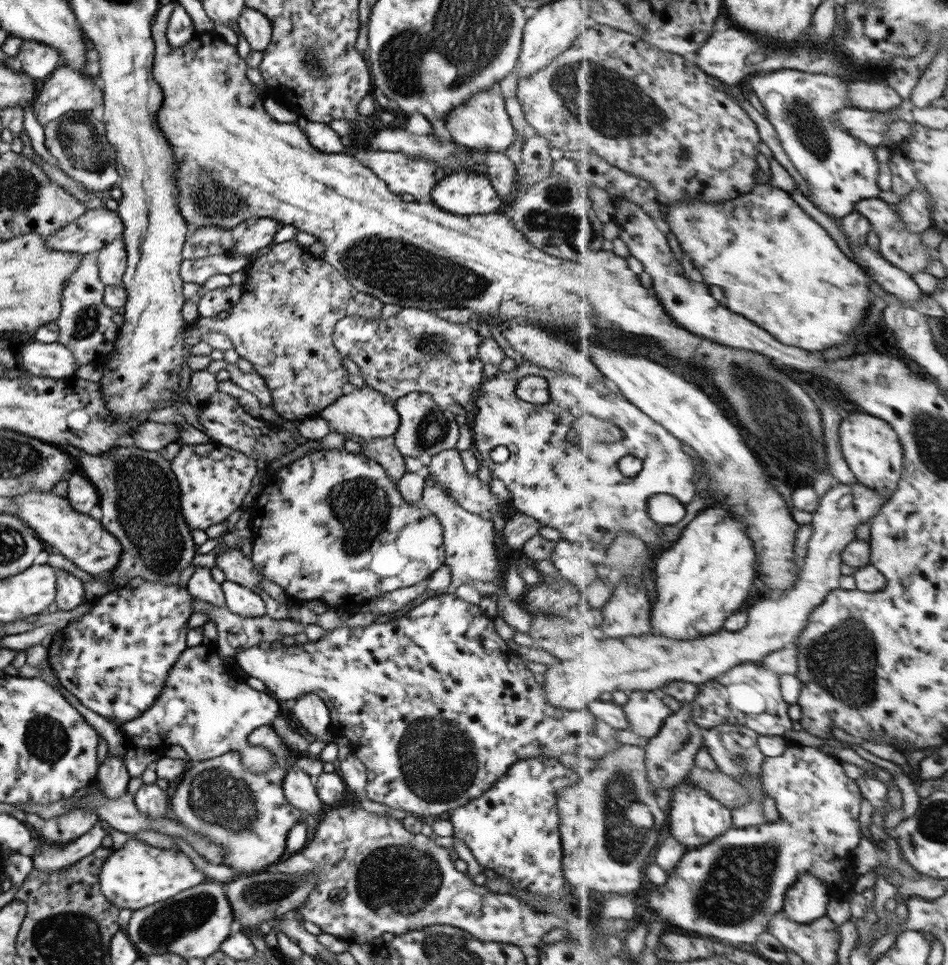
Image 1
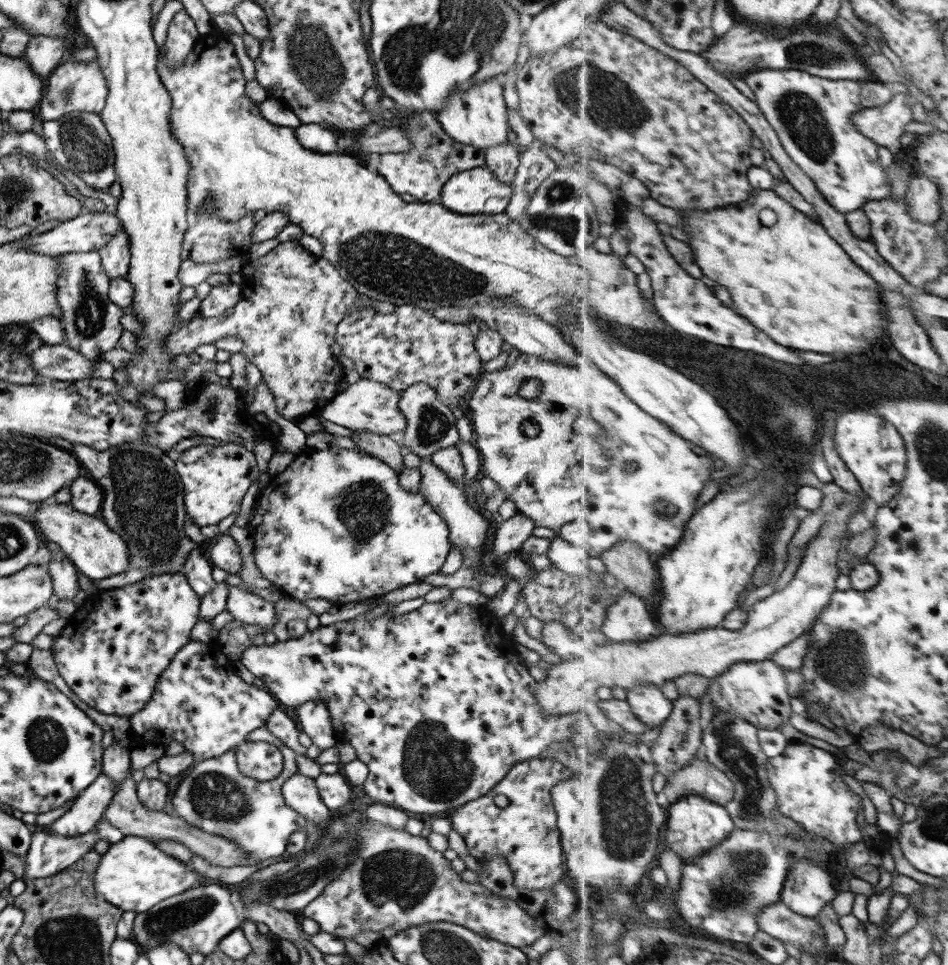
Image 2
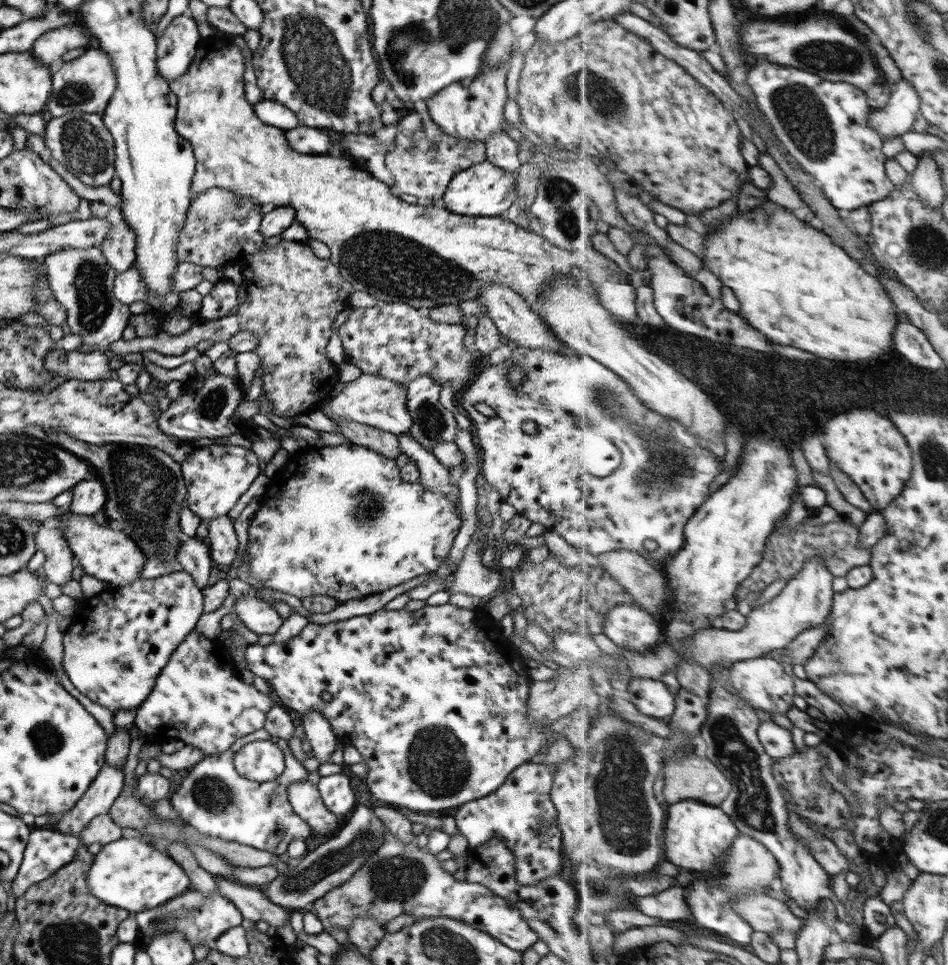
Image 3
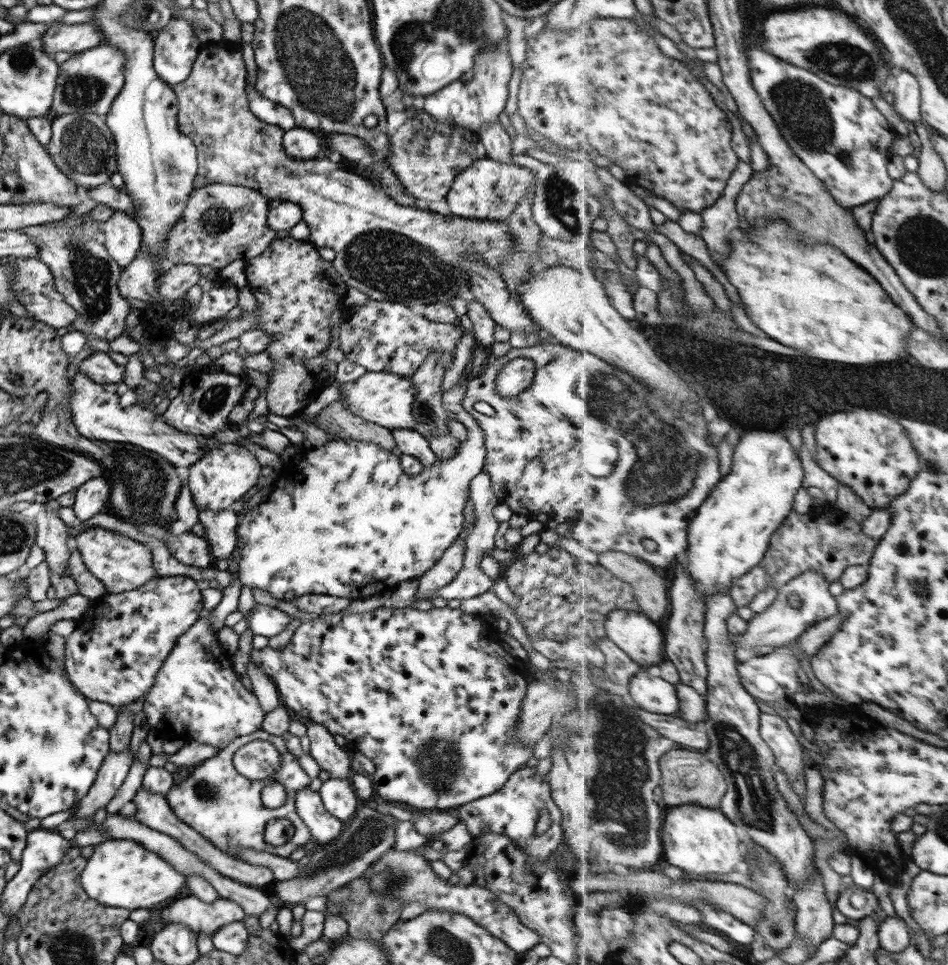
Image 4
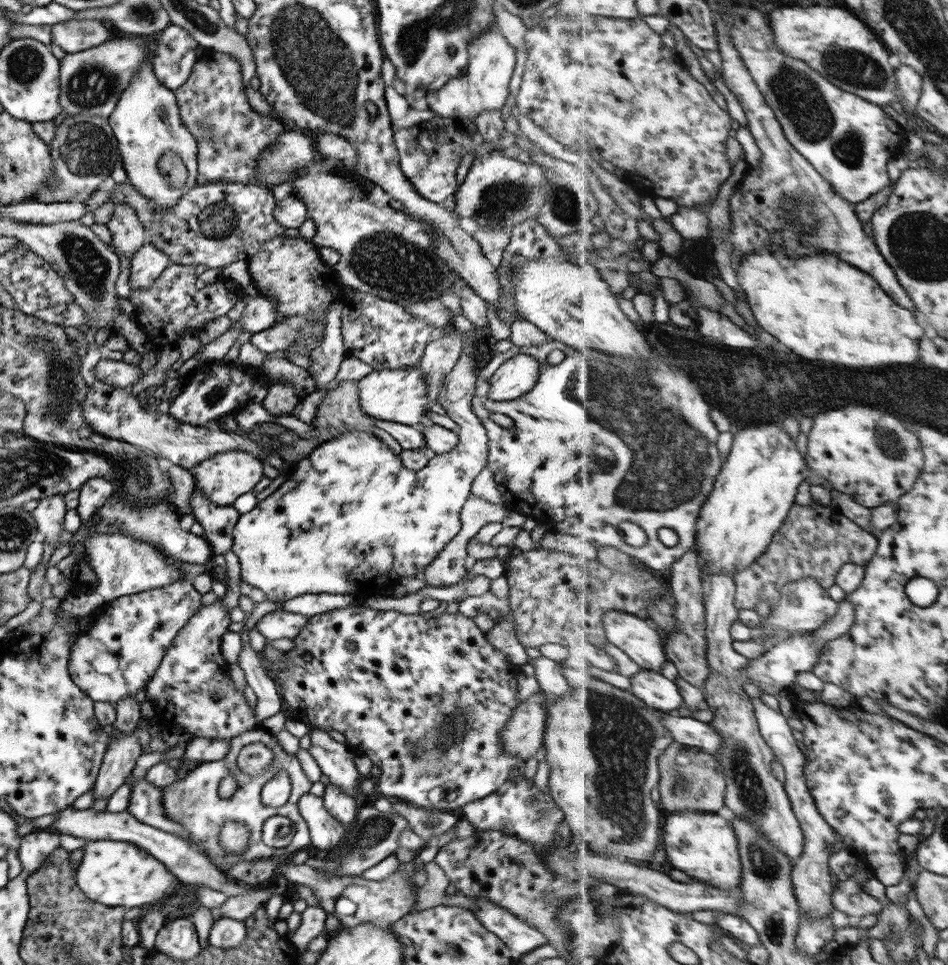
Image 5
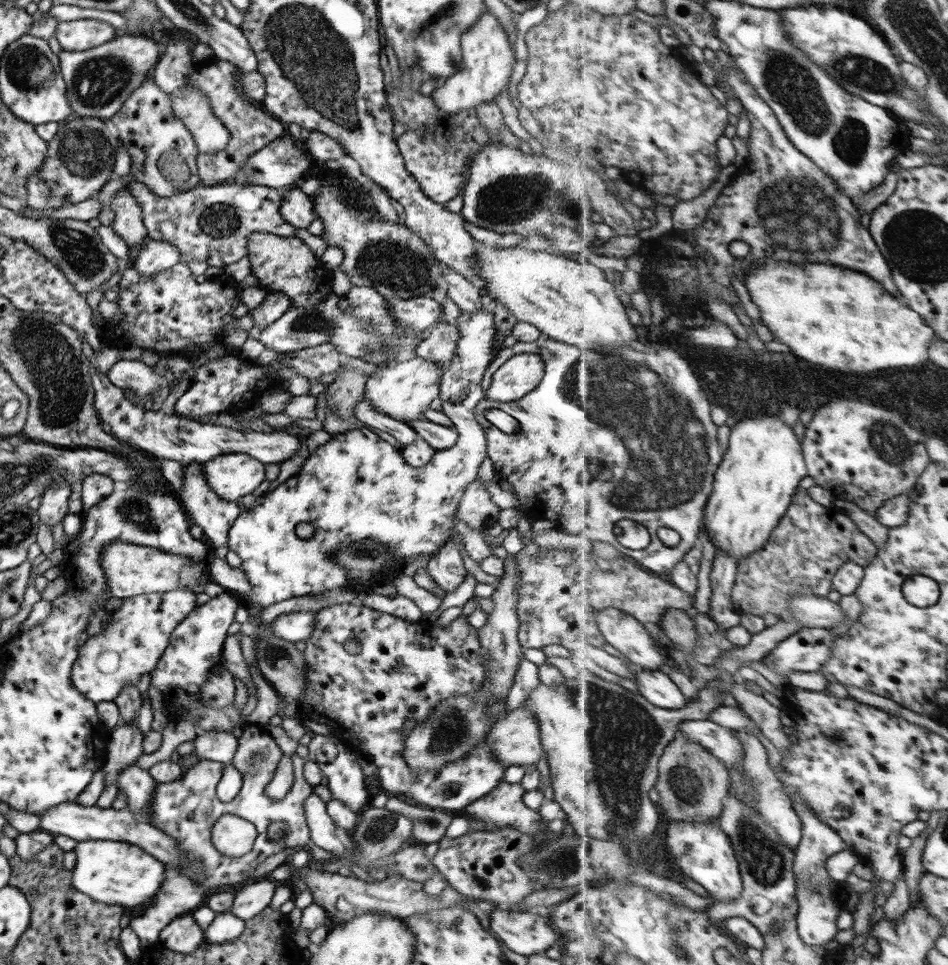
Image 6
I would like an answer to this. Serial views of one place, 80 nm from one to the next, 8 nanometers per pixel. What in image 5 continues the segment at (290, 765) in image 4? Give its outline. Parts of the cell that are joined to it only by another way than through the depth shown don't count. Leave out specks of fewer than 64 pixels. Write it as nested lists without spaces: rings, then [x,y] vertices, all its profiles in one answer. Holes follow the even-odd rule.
[[[258,726],[239,734],[237,737],[231,738],[229,740],[229,749],[223,758],[198,763],[184,778],[161,788],[161,808],[163,808],[165,816],[168,817],[167,819],[179,823],[191,833],[192,839],[204,848],[205,856],[218,868],[221,874],[230,879],[226,872],[224,872],[224,868],[228,867],[231,863],[241,862],[242,860],[249,862],[255,859],[283,856],[283,854],[304,849],[310,843],[306,822],[301,818],[299,810],[297,809],[299,798],[303,794],[308,793],[310,784],[307,777],[303,774],[295,755],[285,753],[280,748],[279,742],[277,742],[274,736]],[[253,742],[261,742],[263,746],[271,749],[274,754],[271,766],[257,776],[245,774],[236,765],[236,756],[238,755],[239,749],[247,746],[247,744],[253,744]],[[280,770],[284,770],[289,777],[291,785],[289,797],[285,804],[277,808],[265,806],[261,803],[261,787],[265,782],[271,780]],[[226,776],[233,777],[236,787],[234,795],[229,796],[227,800],[223,800],[223,798],[217,796],[217,787],[219,781]],[[271,816],[288,818],[293,826],[295,826],[295,832],[292,834],[291,841],[283,848],[272,848],[266,846],[261,841],[261,825]],[[228,820],[241,822],[248,828],[248,832],[250,832],[249,843],[246,844],[246,849],[242,850],[242,854],[239,857],[230,857],[218,843],[221,825]]]

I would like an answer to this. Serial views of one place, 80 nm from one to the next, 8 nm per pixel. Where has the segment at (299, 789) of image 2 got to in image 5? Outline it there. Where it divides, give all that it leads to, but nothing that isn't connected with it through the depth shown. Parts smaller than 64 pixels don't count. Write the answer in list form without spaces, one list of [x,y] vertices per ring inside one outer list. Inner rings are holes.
[[[303,794],[297,802],[297,809],[306,822],[313,847],[328,851],[341,846],[345,836],[344,825],[325,811],[321,797]]]

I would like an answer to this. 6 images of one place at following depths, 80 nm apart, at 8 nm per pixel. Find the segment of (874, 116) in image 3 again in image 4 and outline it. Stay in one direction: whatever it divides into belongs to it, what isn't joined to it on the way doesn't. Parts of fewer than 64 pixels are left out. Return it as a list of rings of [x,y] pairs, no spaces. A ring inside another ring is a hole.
[[[906,70],[893,78],[893,100],[891,101],[897,114],[909,125],[915,124],[922,118],[921,89],[918,78]]]

